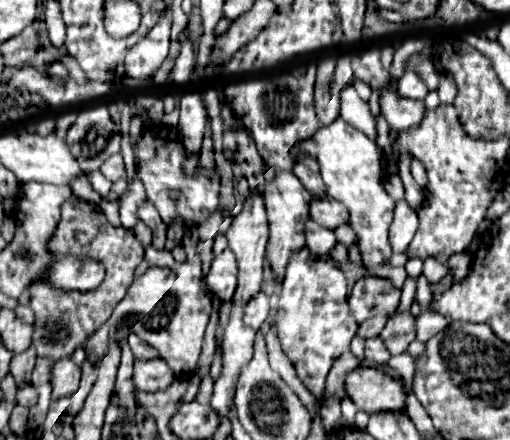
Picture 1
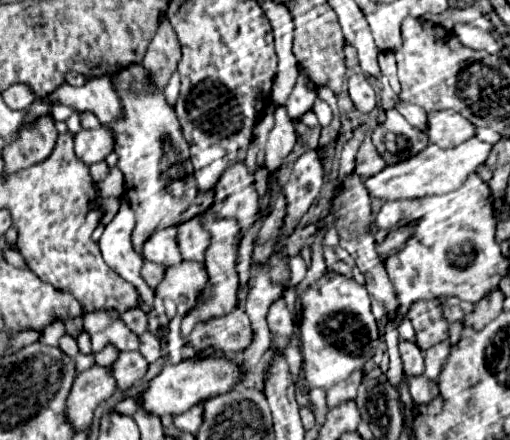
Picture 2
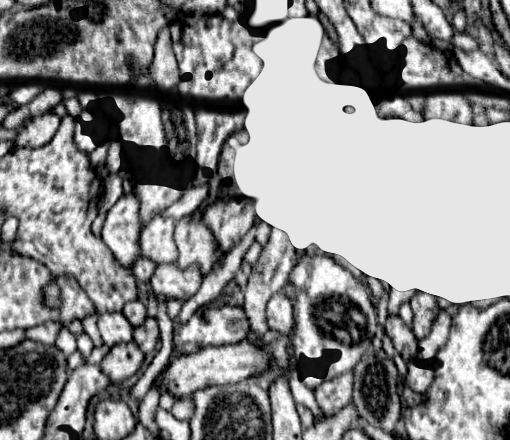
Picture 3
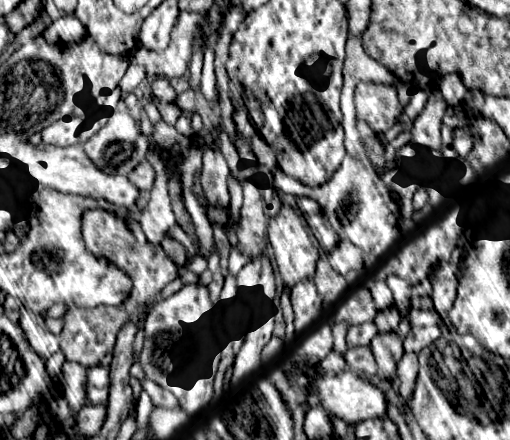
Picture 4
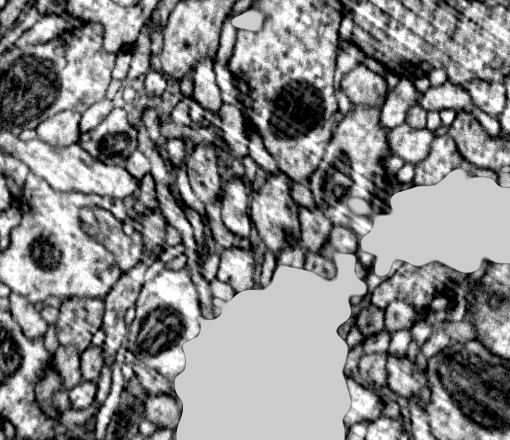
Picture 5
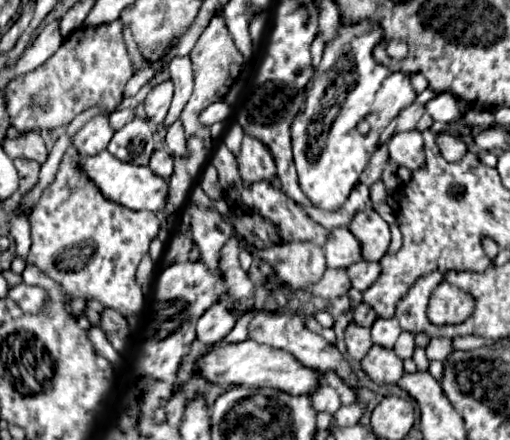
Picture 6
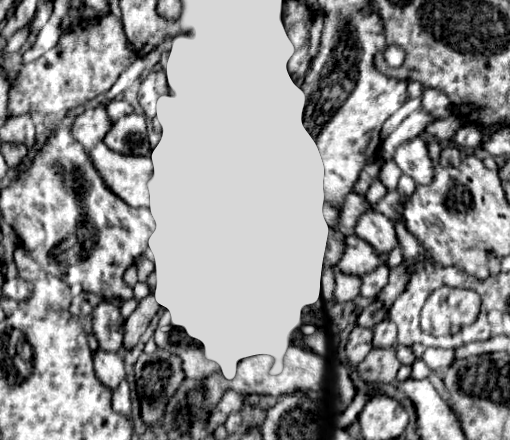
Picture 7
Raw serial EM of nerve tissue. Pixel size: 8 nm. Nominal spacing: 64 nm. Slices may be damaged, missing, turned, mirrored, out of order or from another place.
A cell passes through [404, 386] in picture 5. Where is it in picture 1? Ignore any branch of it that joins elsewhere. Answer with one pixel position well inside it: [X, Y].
[401, 331]

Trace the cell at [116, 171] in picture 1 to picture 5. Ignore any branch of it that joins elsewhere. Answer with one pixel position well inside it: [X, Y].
[138, 165]

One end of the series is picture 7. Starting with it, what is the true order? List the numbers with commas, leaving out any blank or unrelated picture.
7, 6, 3, 2, 5, 4, 1

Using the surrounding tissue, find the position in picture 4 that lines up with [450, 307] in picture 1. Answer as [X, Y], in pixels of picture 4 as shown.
[434, 319]

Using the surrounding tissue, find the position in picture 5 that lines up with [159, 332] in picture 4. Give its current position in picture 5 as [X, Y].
[142, 312]

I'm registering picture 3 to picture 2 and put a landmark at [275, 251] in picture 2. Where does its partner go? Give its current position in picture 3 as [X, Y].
[276, 237]

